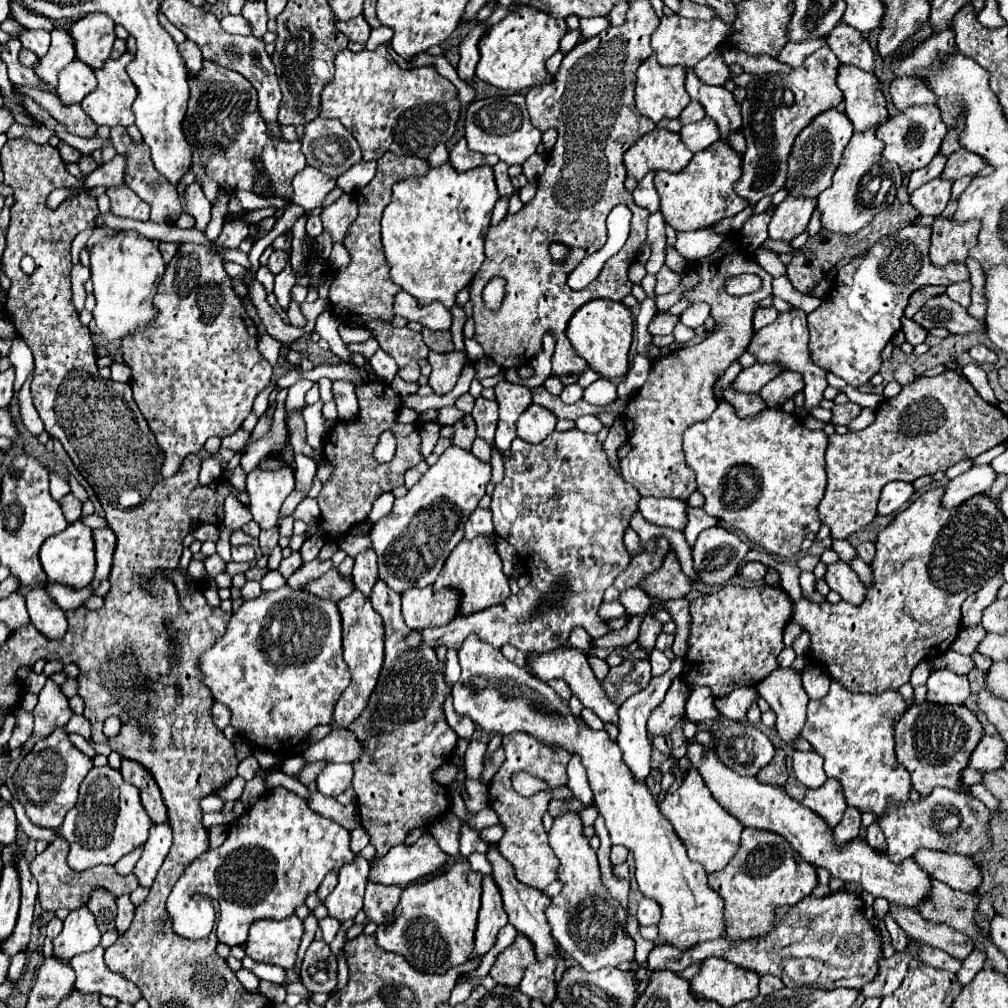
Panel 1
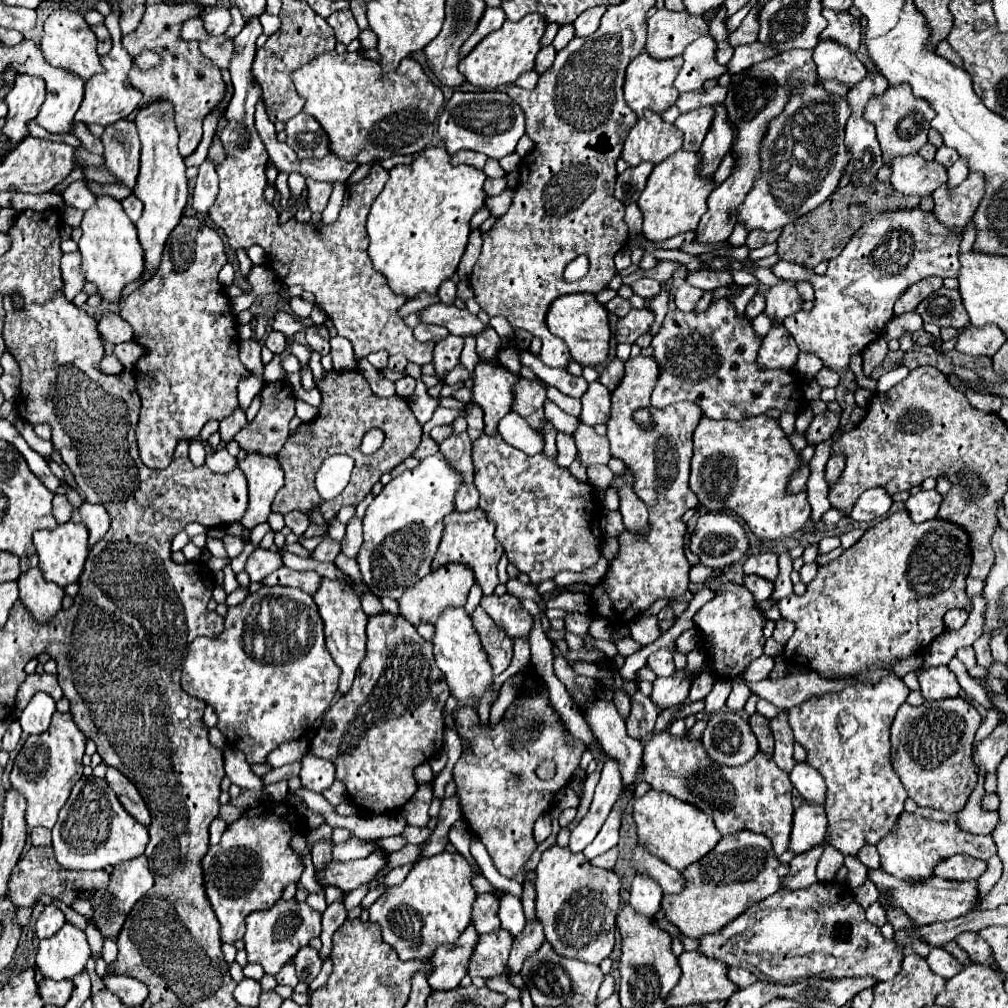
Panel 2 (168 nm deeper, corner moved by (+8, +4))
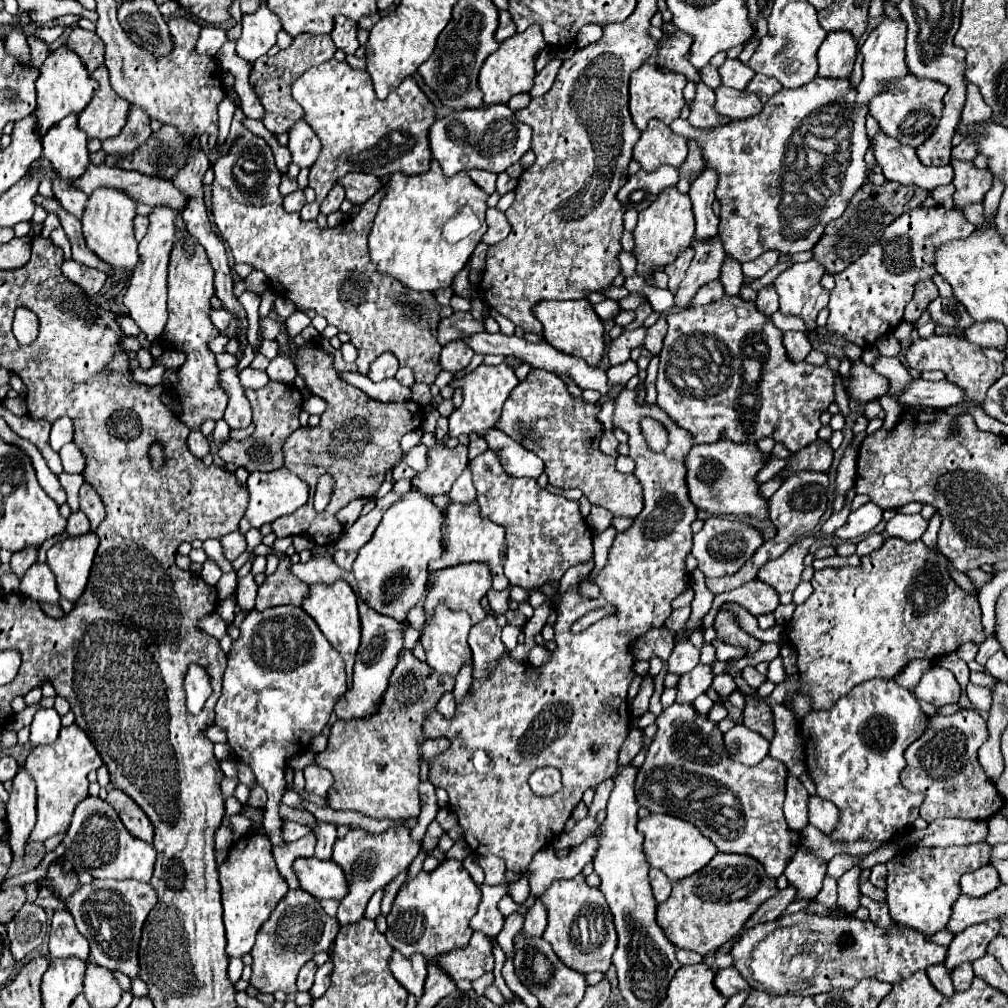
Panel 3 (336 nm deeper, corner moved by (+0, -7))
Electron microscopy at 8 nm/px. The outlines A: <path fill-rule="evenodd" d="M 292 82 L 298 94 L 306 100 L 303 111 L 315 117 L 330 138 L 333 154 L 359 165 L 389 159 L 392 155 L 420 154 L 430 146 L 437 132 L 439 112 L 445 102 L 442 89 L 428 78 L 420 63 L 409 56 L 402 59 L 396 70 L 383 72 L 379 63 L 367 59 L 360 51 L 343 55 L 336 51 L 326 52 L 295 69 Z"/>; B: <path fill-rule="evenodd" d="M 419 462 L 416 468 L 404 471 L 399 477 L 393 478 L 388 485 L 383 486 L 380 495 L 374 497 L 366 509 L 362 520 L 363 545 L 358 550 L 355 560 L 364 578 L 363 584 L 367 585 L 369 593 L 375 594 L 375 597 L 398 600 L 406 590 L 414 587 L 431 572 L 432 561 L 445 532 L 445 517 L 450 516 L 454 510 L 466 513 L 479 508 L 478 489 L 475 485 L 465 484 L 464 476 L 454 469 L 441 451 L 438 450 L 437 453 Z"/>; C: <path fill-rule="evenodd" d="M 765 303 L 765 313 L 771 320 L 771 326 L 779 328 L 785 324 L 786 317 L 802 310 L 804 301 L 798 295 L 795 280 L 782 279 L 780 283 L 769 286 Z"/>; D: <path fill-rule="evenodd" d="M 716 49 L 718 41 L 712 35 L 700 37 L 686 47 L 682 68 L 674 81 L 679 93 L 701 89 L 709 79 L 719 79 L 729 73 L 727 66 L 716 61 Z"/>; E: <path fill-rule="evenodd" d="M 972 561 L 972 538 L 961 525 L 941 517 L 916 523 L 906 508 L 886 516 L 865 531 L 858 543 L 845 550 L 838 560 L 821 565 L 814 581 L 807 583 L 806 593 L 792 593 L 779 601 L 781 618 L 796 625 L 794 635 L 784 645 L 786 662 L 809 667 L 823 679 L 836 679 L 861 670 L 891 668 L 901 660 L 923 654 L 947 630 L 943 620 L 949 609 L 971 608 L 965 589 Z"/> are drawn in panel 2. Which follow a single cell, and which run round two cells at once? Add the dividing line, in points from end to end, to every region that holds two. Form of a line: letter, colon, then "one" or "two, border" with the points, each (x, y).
A: one
B: two, border (465, 484), (456, 492), (454, 498), (455, 509)
C: one
D: one
E: one

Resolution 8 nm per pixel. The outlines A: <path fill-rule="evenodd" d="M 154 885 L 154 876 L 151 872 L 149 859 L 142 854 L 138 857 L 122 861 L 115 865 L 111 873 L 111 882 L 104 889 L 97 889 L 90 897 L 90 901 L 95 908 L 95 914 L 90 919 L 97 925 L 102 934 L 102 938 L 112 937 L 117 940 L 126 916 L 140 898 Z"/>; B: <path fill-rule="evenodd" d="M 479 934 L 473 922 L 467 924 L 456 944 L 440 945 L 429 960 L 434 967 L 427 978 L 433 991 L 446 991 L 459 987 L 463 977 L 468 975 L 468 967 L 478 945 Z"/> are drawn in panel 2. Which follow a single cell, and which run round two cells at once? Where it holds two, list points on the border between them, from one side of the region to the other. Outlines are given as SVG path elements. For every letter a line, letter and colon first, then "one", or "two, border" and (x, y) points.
A: one
B: one

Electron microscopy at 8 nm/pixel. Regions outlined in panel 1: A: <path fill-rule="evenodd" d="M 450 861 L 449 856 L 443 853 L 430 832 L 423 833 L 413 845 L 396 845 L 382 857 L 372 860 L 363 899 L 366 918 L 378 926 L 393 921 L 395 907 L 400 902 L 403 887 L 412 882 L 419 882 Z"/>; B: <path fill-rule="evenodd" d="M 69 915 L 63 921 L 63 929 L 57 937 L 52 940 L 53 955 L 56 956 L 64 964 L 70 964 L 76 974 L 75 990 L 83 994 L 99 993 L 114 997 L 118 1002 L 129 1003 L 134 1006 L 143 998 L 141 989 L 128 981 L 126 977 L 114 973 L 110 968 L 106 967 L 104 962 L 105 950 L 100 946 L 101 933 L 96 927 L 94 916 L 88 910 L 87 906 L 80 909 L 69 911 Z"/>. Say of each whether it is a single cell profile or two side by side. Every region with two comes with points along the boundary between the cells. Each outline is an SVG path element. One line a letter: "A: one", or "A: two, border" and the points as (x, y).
A: two, border (367, 882), (393, 883), (402, 888)
B: two, border (99, 946), (75, 955), (69, 961), (70, 963)

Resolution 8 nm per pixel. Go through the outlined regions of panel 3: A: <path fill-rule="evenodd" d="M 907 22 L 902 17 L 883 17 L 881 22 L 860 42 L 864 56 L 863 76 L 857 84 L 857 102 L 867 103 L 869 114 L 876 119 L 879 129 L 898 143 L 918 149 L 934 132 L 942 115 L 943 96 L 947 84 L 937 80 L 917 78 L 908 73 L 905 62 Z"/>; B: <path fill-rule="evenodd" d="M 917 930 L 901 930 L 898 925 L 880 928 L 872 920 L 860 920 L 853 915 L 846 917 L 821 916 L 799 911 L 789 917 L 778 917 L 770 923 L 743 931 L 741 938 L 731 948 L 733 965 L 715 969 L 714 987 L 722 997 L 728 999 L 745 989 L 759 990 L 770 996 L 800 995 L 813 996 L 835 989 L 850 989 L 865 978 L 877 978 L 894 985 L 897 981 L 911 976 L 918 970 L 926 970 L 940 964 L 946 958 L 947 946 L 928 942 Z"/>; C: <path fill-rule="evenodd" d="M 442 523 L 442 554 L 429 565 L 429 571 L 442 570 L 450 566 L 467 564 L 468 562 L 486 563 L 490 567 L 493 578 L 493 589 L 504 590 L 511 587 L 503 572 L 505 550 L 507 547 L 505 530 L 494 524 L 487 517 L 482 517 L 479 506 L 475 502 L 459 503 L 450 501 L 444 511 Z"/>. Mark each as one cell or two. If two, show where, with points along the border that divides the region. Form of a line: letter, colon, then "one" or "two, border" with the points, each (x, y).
A: two, border (909, 73), (901, 77), (890, 78), (883, 89), (876, 93), (868, 103)
B: two, border (733, 965), (742, 977), (750, 988)
C: one

